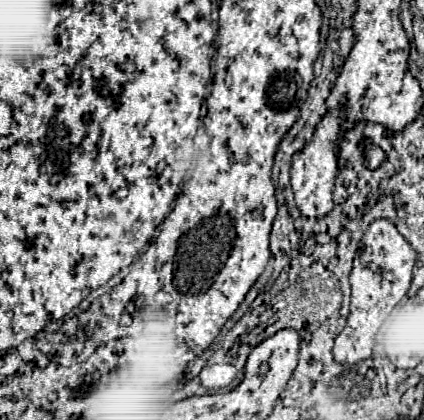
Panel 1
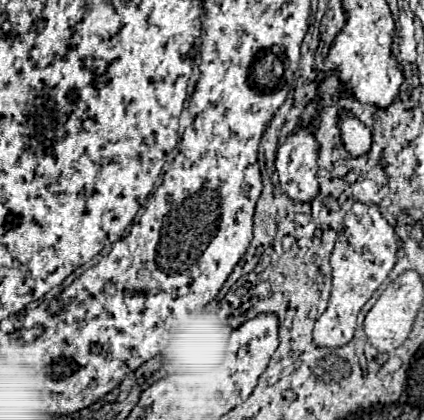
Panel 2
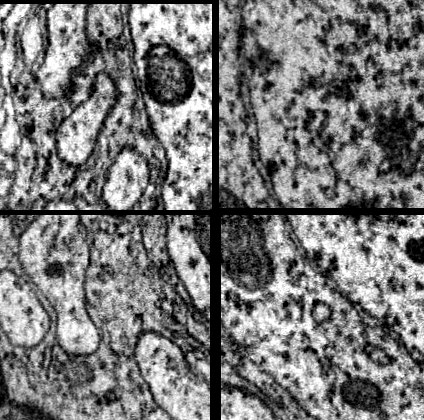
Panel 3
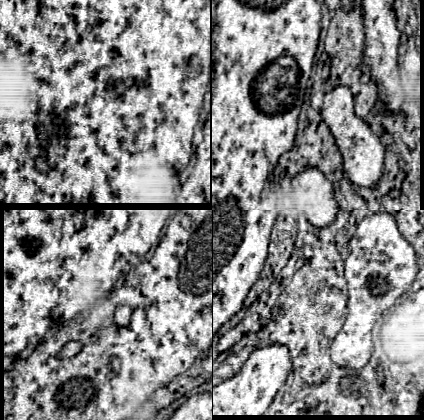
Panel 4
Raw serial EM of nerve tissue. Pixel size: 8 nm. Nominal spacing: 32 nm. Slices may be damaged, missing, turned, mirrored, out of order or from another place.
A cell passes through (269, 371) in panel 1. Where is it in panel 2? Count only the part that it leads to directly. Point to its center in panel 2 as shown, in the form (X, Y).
(172, 409)

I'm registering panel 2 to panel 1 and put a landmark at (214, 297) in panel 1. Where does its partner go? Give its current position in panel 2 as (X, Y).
(196, 276)

